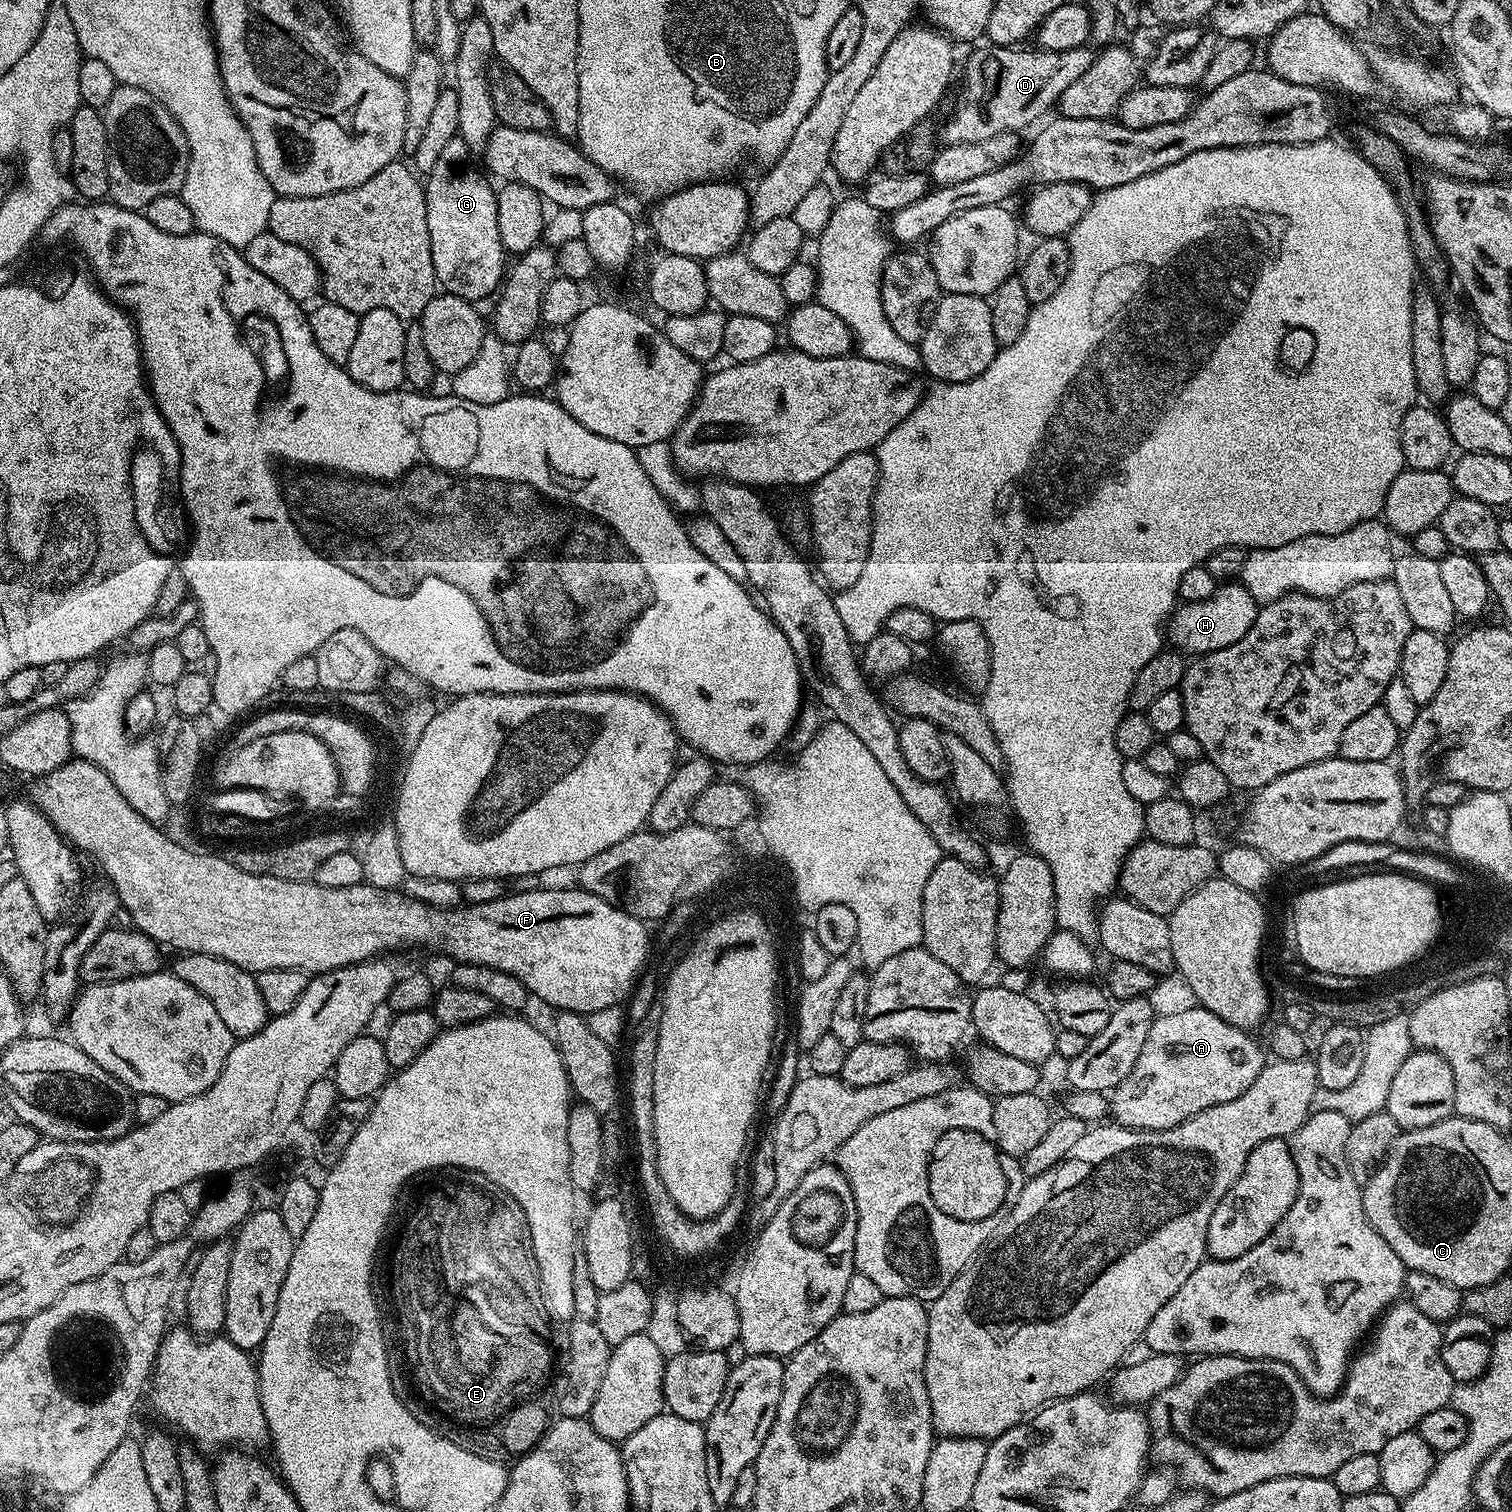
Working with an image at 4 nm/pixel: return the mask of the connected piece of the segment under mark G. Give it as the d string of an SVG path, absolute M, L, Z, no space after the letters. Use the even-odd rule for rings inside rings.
M461 138L446 142L442 154L438 154L438 162L434 162L434 170L427 173L424 189L426 226L430 230L430 250L434 258L437 285L444 292L454 294L458 298L479 302L489 299L501 287L506 276L506 253L502 246L502 238L498 234L497 189L491 188L484 181L485 173L480 173L472 165L468 153L470 147Z

